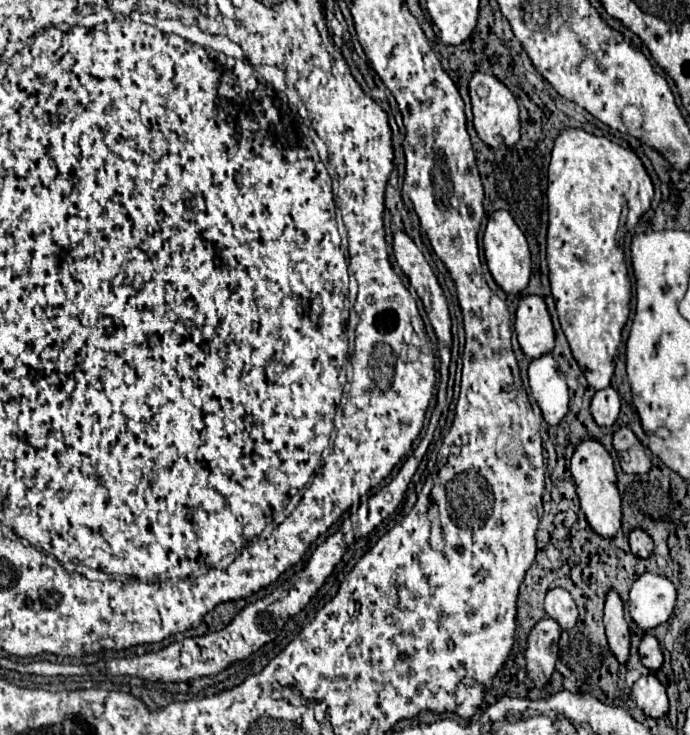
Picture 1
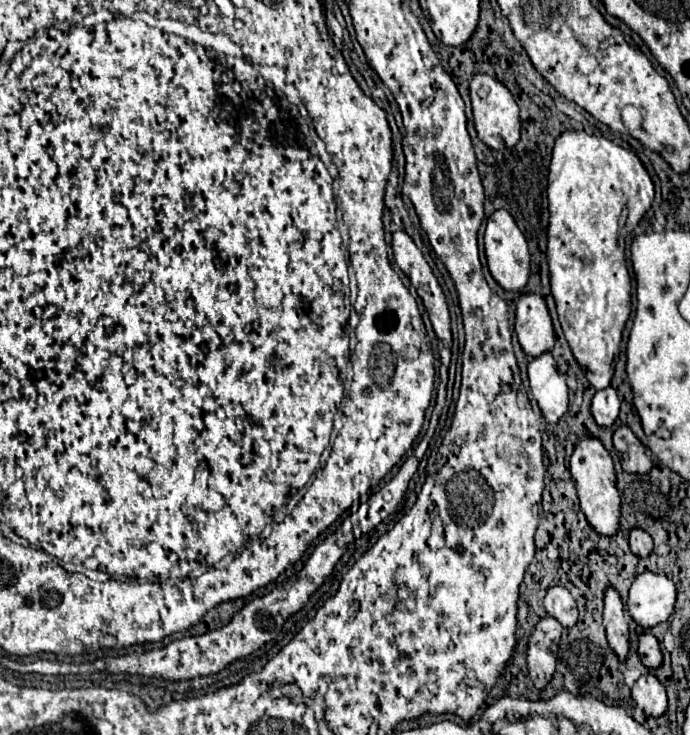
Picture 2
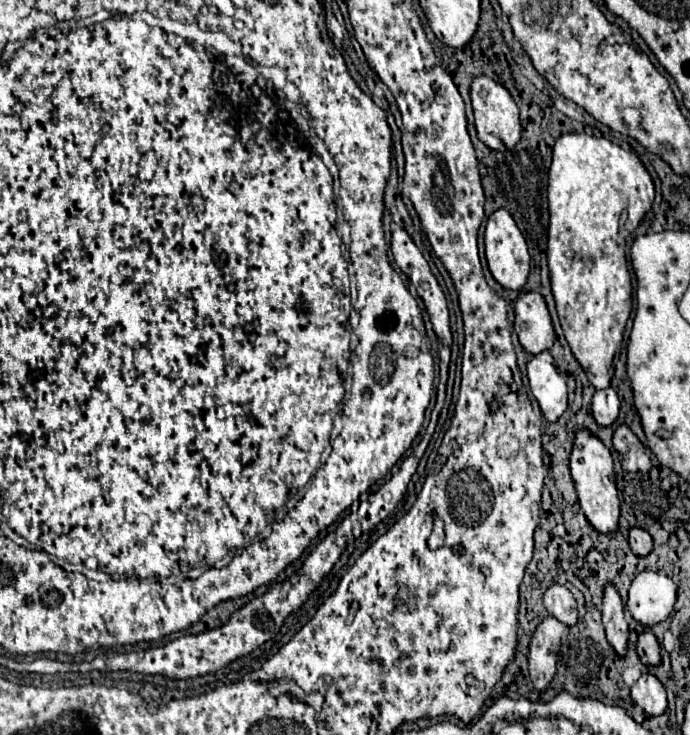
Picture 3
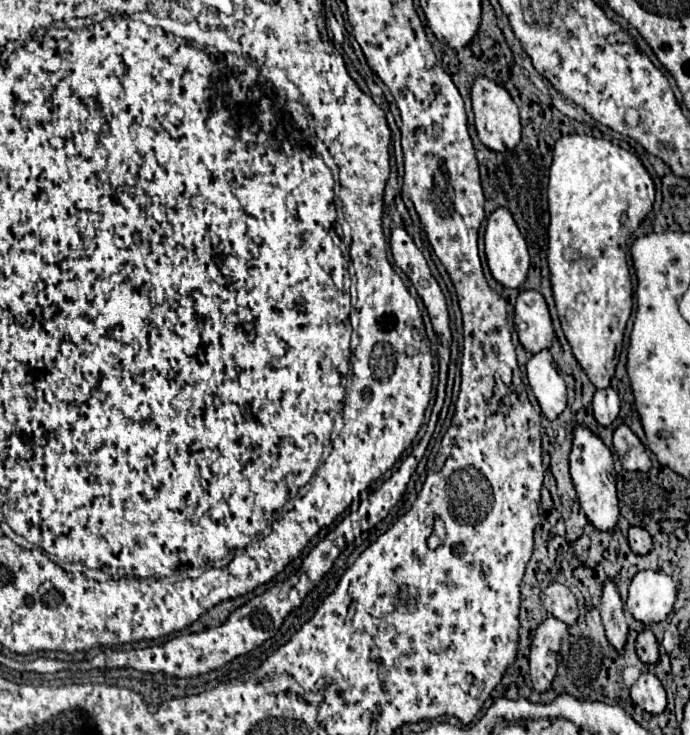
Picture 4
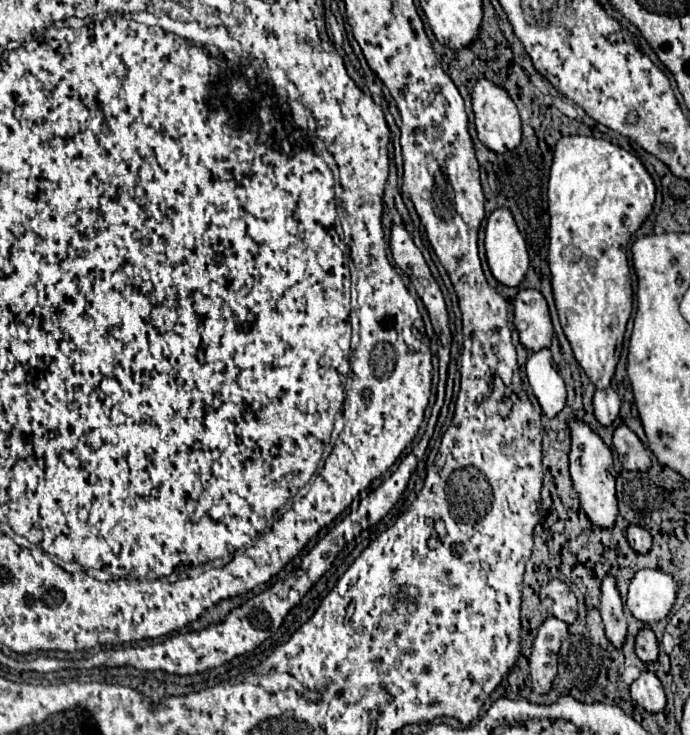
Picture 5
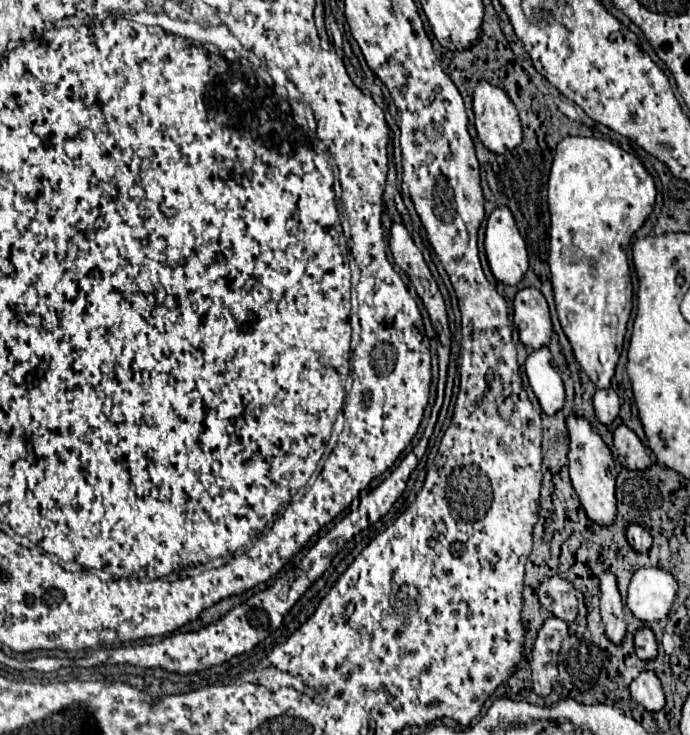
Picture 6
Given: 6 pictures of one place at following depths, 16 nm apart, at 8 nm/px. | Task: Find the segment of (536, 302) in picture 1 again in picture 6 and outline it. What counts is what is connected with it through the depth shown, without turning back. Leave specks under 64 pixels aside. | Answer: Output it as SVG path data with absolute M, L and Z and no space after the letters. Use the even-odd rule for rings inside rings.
M522 288L514 298L514 324L528 348L542 348L550 342L552 322L546 298L536 288Z

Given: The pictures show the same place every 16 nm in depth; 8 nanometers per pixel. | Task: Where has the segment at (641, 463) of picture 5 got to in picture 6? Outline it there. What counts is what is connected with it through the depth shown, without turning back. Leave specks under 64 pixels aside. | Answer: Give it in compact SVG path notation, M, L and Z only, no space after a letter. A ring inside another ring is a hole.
M620 424L614 430L614 448L616 448L618 460L624 468L644 470L650 466L650 456L646 454L644 444L626 424Z

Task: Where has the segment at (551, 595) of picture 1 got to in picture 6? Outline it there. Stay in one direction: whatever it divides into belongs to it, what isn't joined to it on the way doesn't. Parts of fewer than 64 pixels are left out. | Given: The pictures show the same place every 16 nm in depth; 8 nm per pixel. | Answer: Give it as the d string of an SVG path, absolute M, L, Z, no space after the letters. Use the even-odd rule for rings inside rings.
M550 576L540 582L538 588L540 604L564 622L572 622L578 614L578 598L570 580L562 576Z

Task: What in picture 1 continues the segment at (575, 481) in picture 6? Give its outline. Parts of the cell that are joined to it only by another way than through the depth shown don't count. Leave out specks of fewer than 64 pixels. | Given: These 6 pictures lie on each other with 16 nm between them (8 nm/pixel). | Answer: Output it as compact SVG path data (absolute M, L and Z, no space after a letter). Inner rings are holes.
M582 438L574 450L574 456L570 460L570 472L576 482L578 498L580 498L580 508L586 514L588 524L592 530L604 538L616 536L620 530L620 494L616 488L616 472L614 472L614 462L608 450L594 438Z

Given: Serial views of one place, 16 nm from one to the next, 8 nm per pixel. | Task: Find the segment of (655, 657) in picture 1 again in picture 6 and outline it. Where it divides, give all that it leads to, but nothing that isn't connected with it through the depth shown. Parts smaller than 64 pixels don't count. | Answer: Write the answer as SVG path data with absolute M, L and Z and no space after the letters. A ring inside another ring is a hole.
M642 626L634 634L634 652L640 660L652 660L656 656L656 638L648 626Z

